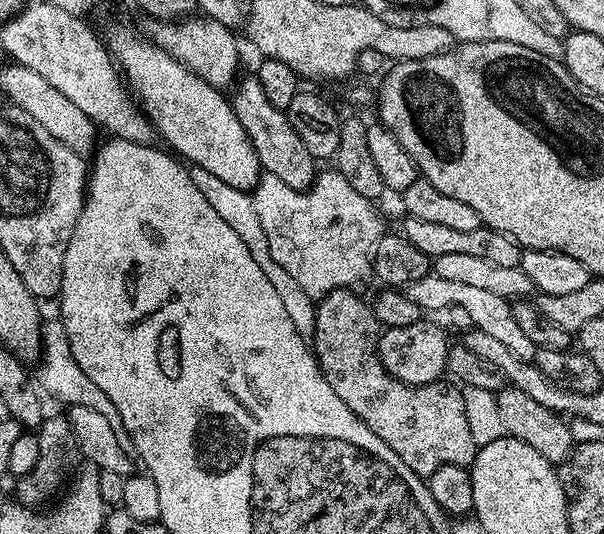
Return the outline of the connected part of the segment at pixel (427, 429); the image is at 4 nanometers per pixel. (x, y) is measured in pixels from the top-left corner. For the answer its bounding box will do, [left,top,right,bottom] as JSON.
[312,288,480,478]

